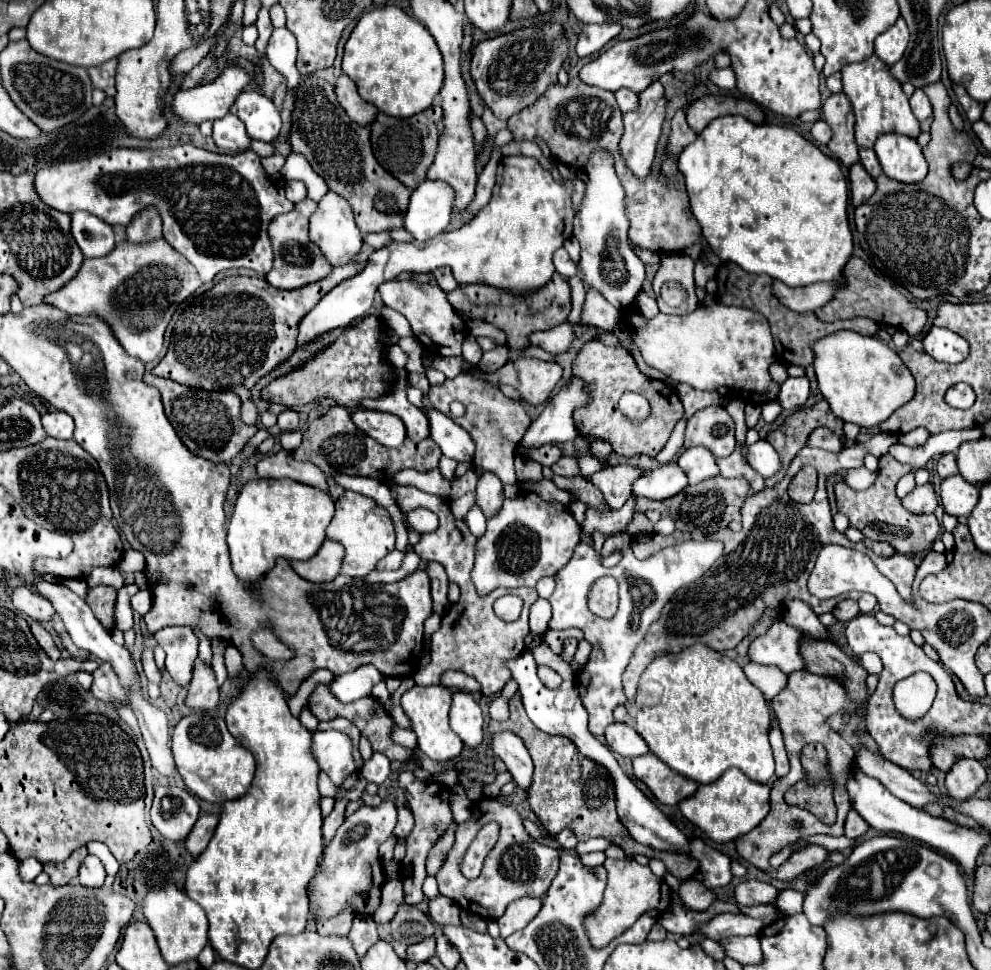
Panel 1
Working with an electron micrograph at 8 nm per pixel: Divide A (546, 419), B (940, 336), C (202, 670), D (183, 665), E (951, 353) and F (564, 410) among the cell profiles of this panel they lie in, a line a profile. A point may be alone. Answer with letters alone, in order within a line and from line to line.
A F
B E
C
D

